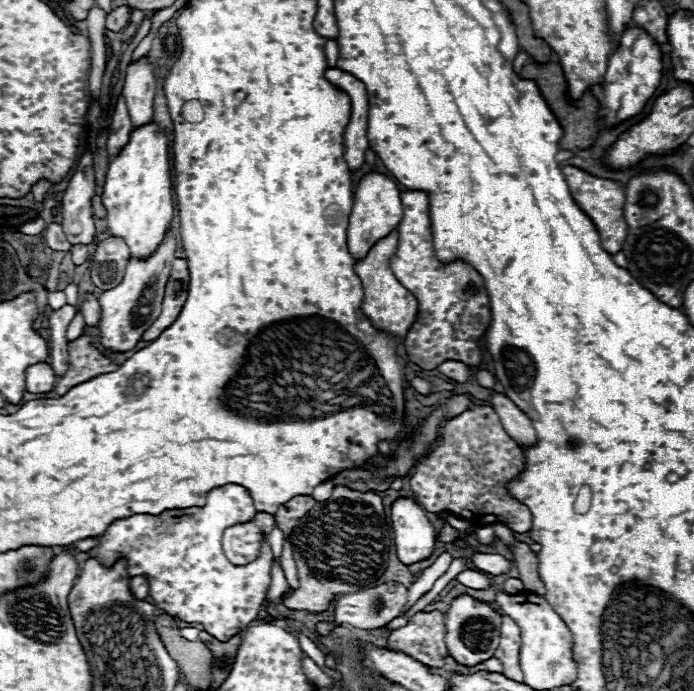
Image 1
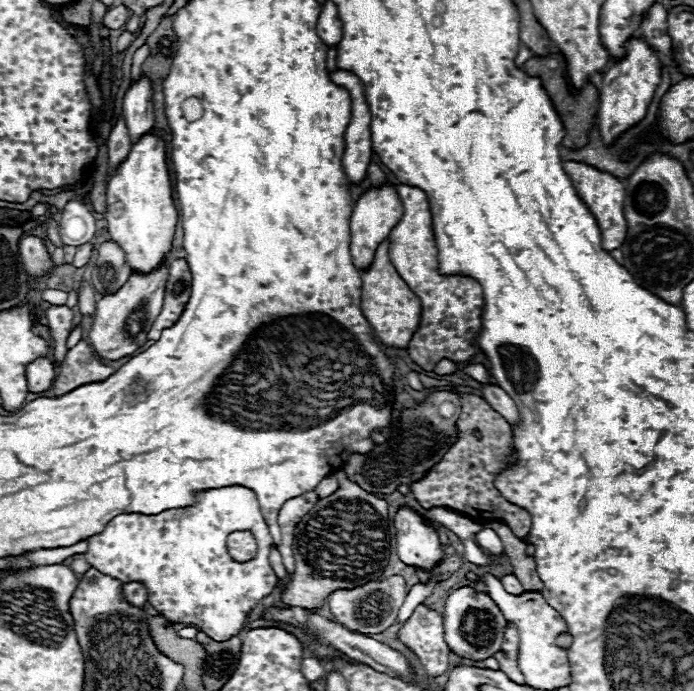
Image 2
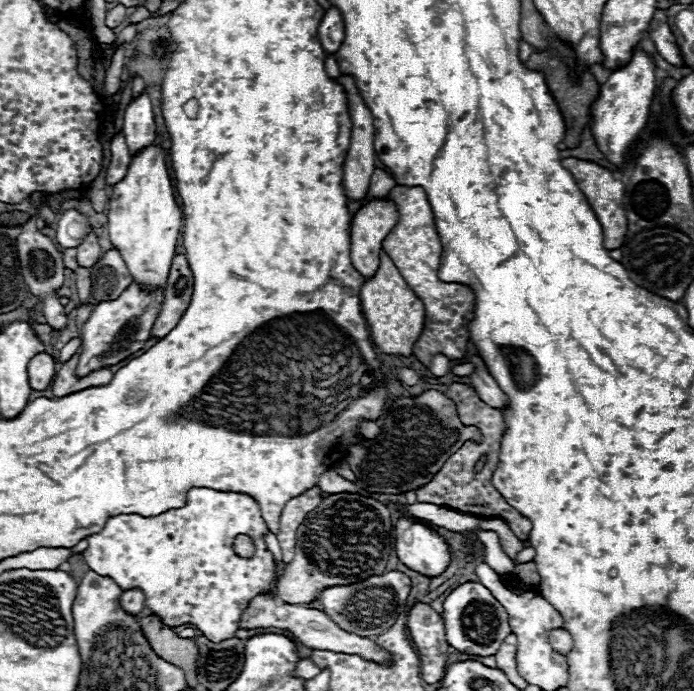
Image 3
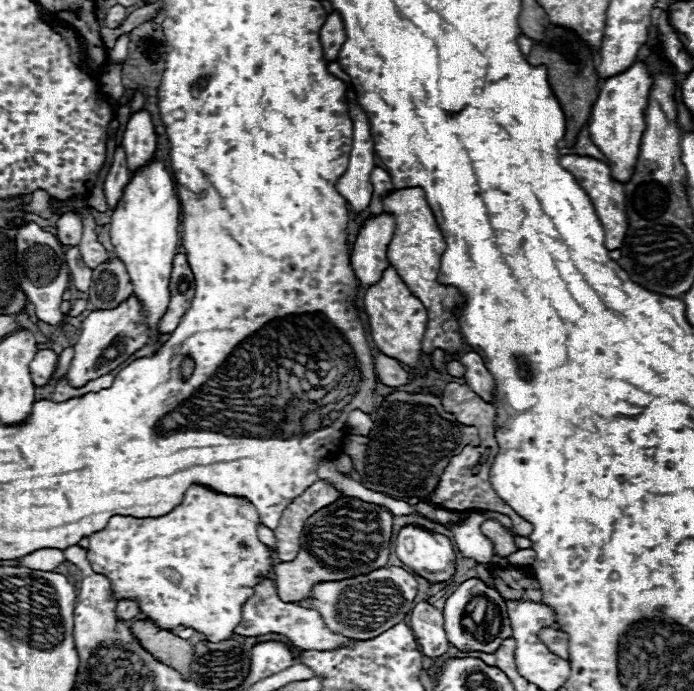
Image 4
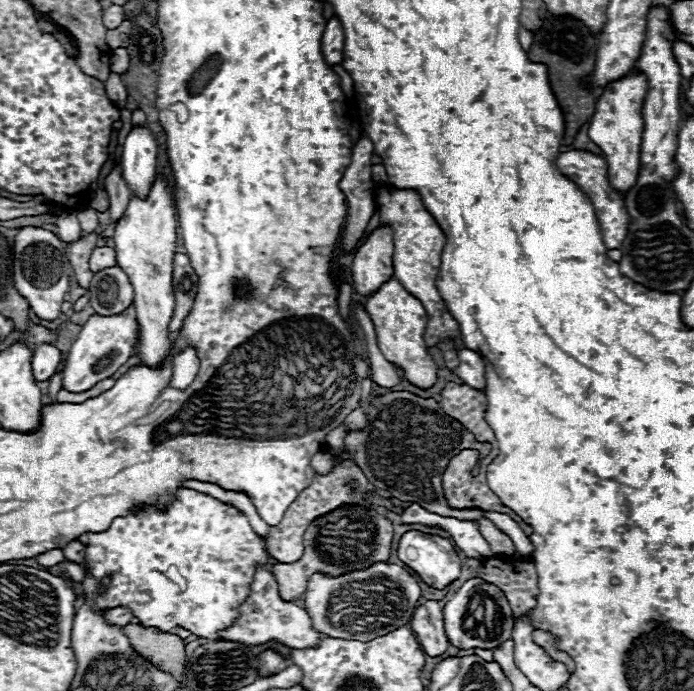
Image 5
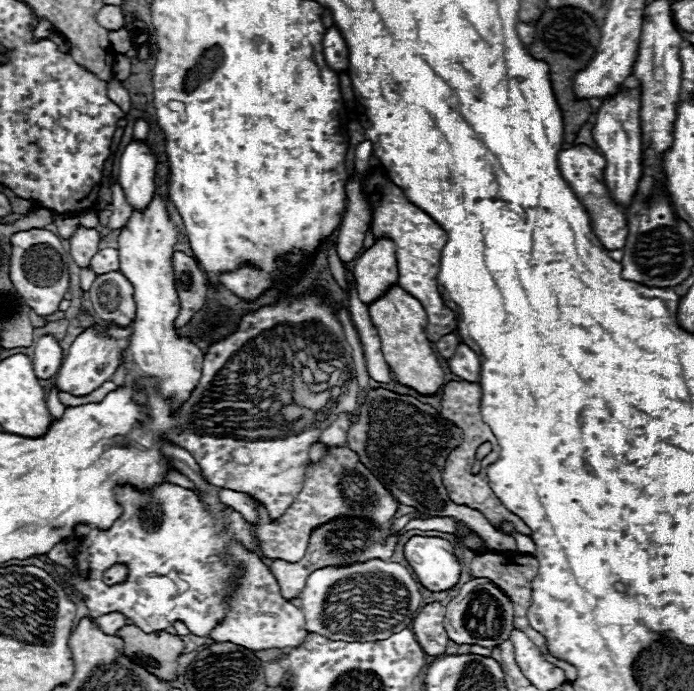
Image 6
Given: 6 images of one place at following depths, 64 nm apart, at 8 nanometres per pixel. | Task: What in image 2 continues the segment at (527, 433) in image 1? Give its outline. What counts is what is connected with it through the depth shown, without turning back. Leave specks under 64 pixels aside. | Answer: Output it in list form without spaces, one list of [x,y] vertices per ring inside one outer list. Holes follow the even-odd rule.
[[[480,384],[480,392],[482,398],[496,410],[500,412],[508,424],[518,424],[520,422],[520,414],[516,410],[516,404],[512,402],[512,398],[496,384]]]

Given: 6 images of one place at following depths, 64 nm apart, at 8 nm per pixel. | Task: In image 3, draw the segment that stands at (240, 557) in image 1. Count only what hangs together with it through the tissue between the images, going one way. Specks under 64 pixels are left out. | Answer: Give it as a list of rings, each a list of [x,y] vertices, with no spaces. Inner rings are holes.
[[[240,534],[240,536],[236,536],[236,540],[234,540],[234,550],[236,550],[238,556],[248,558],[248,556],[254,554],[254,544],[252,544],[252,540],[250,540],[248,536]]]

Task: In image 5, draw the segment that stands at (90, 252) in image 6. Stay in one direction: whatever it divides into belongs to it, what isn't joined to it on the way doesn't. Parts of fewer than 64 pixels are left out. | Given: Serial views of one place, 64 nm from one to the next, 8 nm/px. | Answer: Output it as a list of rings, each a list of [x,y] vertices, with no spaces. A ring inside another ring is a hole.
[[[94,232],[94,240],[82,236],[76,242],[68,244],[68,248],[66,248],[66,256],[68,256],[68,260],[70,260],[70,264],[76,272],[80,286],[84,286],[84,288],[88,288],[88,284],[92,280],[92,272],[88,268],[88,258],[90,258],[90,252],[94,250],[94,246],[96,246],[96,240],[98,240],[98,234]]]

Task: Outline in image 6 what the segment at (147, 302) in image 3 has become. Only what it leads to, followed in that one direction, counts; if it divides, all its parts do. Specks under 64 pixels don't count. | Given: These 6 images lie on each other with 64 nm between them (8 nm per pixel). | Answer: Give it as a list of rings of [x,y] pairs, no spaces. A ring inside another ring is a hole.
[[[132,324],[128,328],[108,326],[108,332],[112,332],[112,334],[104,336],[104,334],[98,334],[96,330],[88,328],[74,340],[58,374],[54,376],[54,384],[60,392],[70,392],[72,396],[86,396],[86,392],[94,392],[94,388],[98,388],[98,384],[104,384],[106,380],[110,380],[110,376],[120,366],[122,352],[128,348]]]

